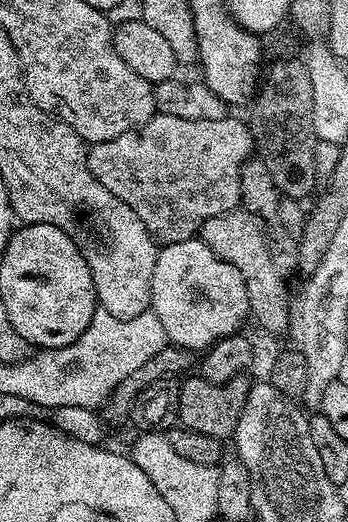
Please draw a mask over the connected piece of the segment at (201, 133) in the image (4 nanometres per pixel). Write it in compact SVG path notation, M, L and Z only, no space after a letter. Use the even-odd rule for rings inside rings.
M156 114L151 120L144 122L144 126L128 134L120 134L120 138L93 145L86 153L86 164L92 175L100 182L100 186L116 194L120 202L128 205L136 214L136 218L140 218L140 222L144 222L144 226L150 232L158 230L160 188L208 186L196 182L202 180L220 182L220 178L212 176L224 176L226 212L235 211L242 202L240 174L254 151L254 135L250 133L249 123L245 119L233 120L233 115L230 114L219 120L189 120ZM170 170L214 170L214 172L184 174ZM168 176L174 180L166 180Z

